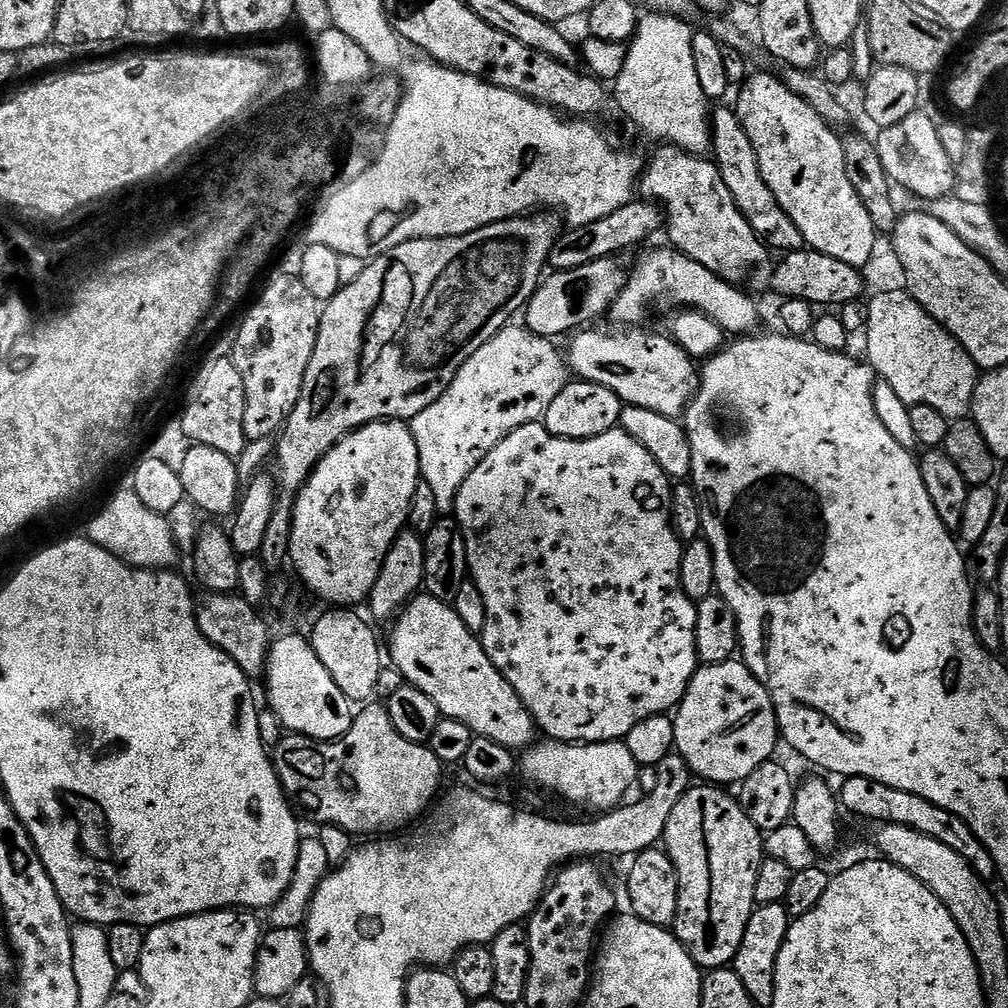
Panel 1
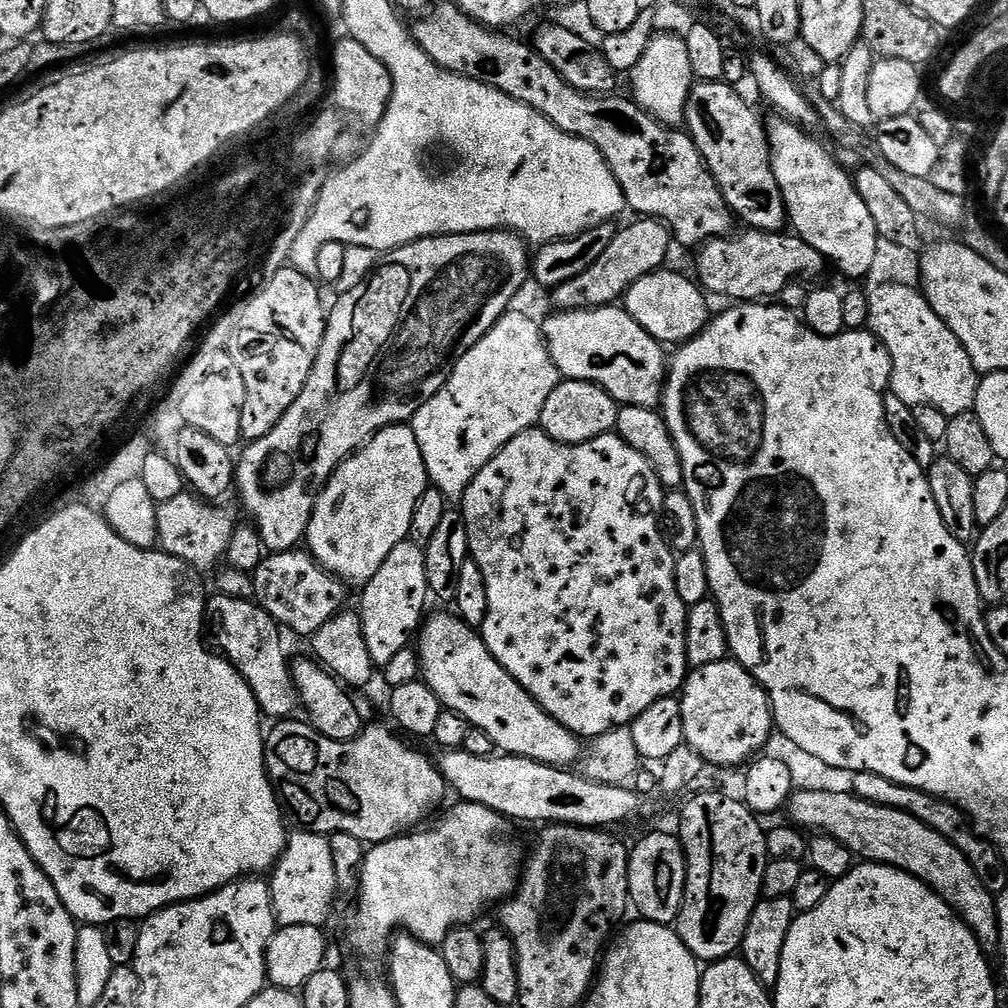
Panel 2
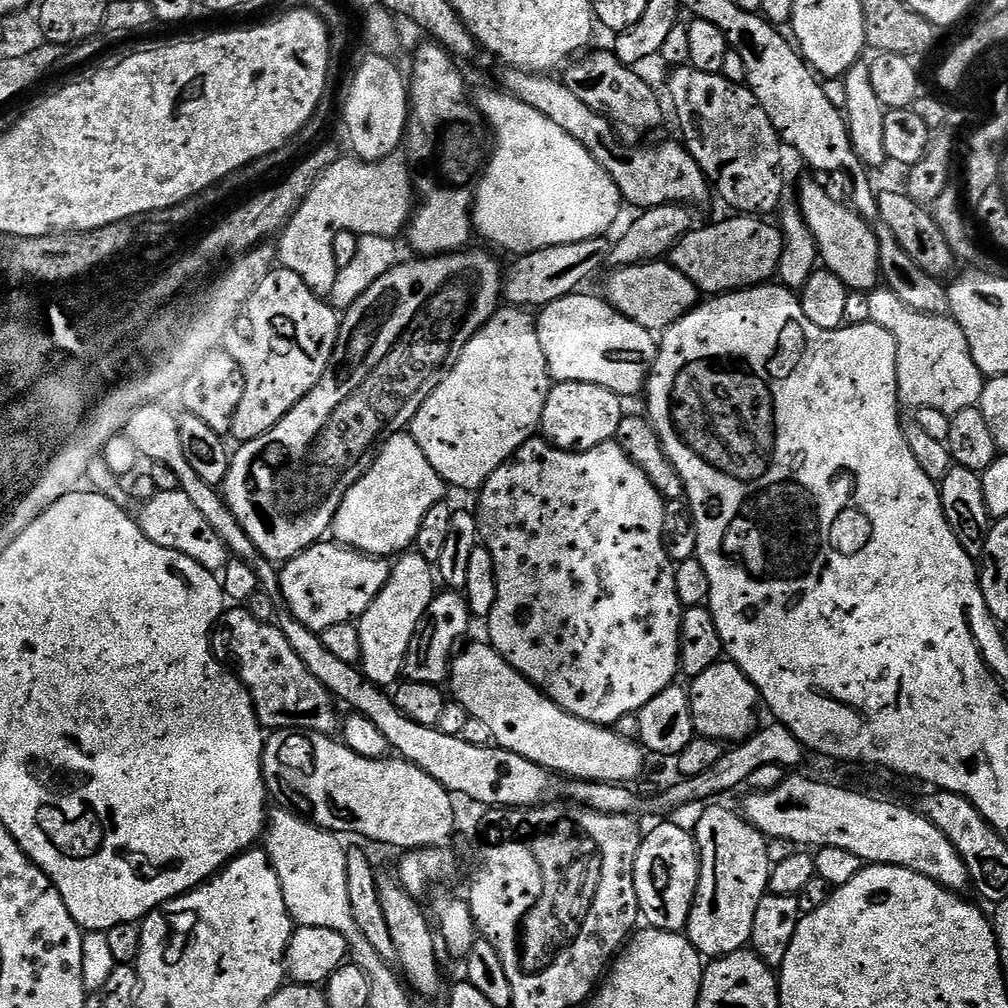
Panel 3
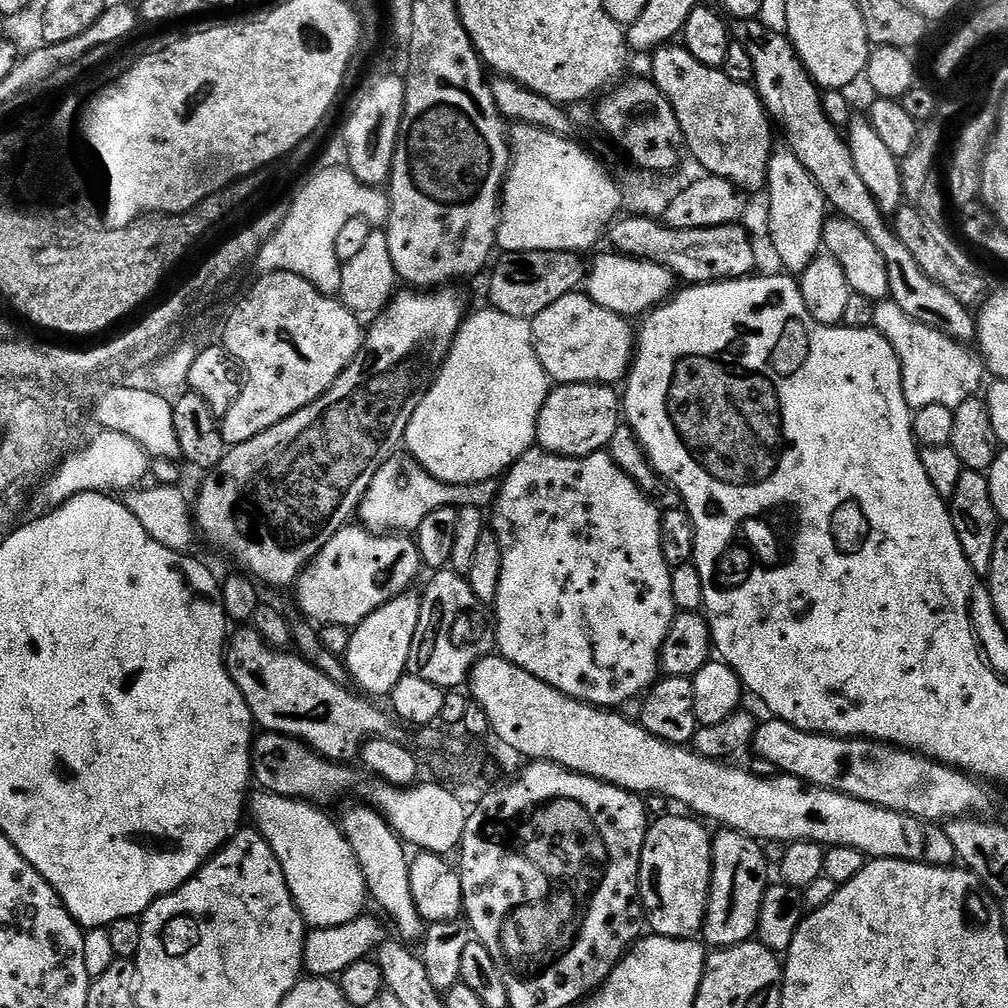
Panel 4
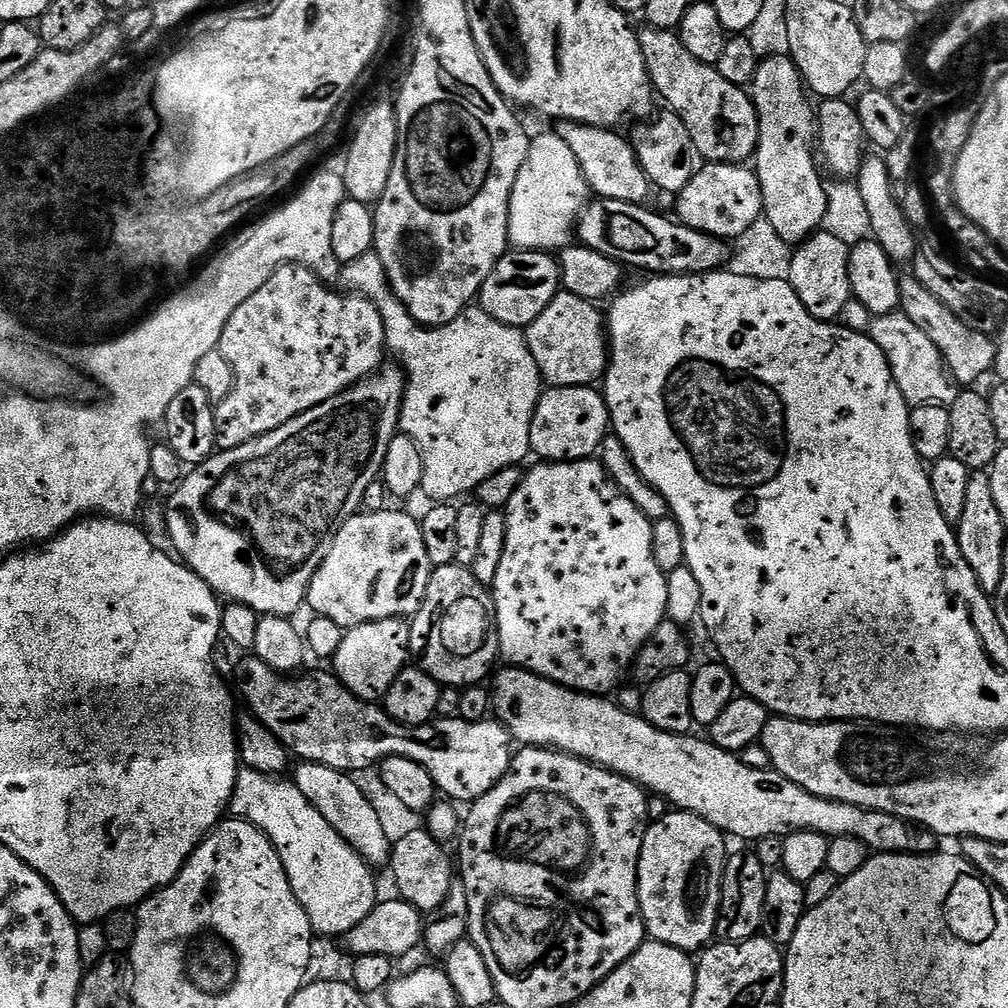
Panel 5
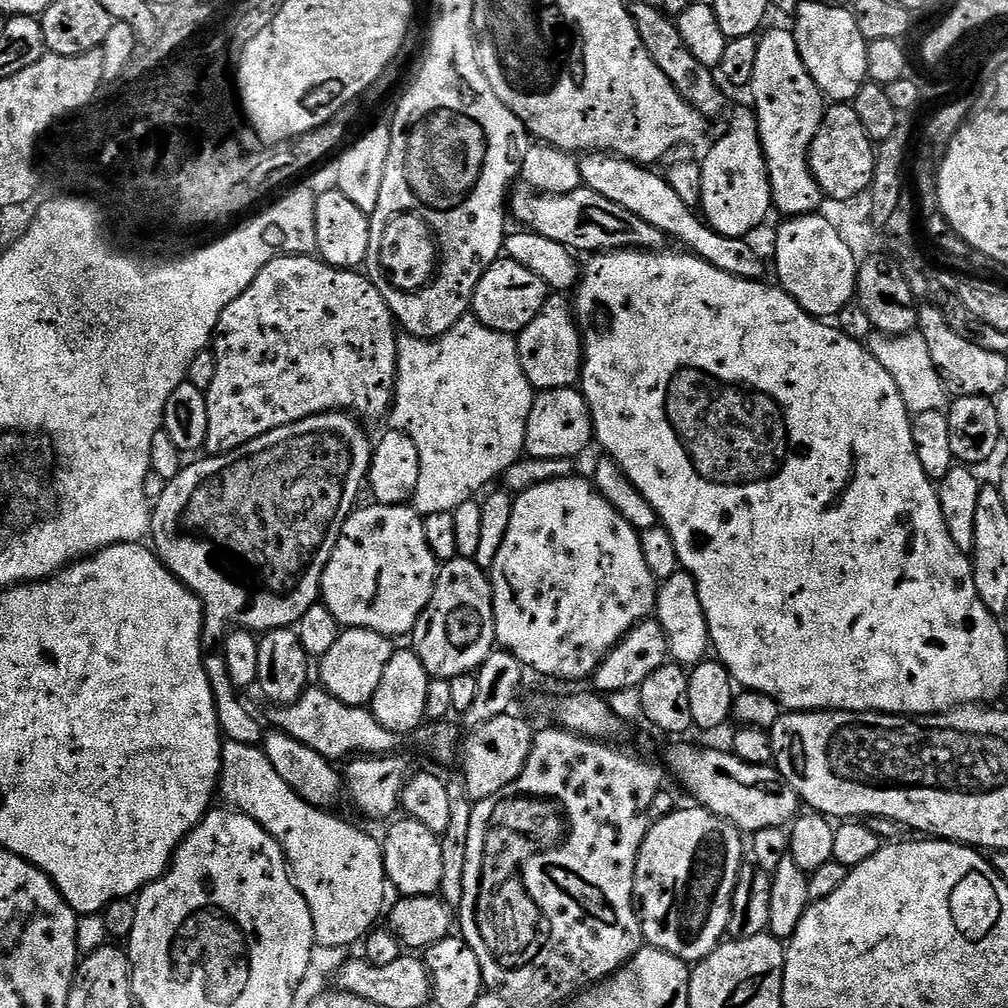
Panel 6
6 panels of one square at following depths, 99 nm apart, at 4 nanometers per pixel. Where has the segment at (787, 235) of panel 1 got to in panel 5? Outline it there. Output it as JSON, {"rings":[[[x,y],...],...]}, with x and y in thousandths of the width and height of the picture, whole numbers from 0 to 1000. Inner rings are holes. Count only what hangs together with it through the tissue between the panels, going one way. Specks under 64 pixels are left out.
{"rings":[[[639,26],[639,29],[634,29],[633,35],[650,94],[654,98],[656,95],[663,102],[662,106],[677,117],[681,129],[685,129],[685,137],[694,156],[707,163],[738,163],[745,160],[750,154],[754,136],[754,122],[745,94],[735,84],[720,81],[720,77],[716,77],[716,73],[712,73],[707,64],[692,62],[692,58],[688,58],[688,54],[685,54],[685,50],[677,46],[670,31]]]}

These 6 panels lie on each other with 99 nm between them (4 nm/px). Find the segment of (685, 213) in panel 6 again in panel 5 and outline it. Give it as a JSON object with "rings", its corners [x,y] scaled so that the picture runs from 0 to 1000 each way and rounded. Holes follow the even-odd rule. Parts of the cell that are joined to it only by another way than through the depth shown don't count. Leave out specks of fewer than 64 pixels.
{"rings":[[[561,119],[553,122],[550,127],[551,134],[558,137],[558,141],[562,141],[562,145],[565,145],[565,149],[569,149],[569,157],[573,157],[573,165],[575,172],[579,175],[584,188],[594,197],[612,198],[613,200],[638,203],[640,201],[643,190],[645,191],[645,184],[641,173],[637,169],[637,165],[633,161],[633,157],[629,153],[626,142],[622,138],[619,139],[614,135],[614,130],[606,127],[590,127],[584,123],[577,123],[570,119]]]}

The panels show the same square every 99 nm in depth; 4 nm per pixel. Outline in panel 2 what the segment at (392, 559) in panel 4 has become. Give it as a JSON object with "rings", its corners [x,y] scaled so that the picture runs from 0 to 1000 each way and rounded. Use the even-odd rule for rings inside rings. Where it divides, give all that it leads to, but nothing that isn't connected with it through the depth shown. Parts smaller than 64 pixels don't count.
{"rings":[[[305,546],[263,551],[261,558],[250,568],[250,576],[254,586],[253,598],[265,605],[279,624],[286,626],[287,623],[302,633],[310,632],[315,621],[327,617],[327,613],[334,611],[342,602],[342,576],[320,563]]]}

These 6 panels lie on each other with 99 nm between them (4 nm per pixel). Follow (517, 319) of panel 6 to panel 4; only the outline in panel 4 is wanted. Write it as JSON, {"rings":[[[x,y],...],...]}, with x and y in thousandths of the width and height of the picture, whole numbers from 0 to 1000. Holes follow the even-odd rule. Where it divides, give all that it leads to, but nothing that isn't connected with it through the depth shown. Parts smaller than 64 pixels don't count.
{"rings":[[[500,250],[497,258],[492,263],[489,261],[488,275],[484,278],[484,298],[487,305],[492,306],[498,312],[506,312],[510,315],[524,317],[527,314],[538,312],[542,304],[554,300],[562,292],[572,289],[581,275],[580,259],[570,250]]]}

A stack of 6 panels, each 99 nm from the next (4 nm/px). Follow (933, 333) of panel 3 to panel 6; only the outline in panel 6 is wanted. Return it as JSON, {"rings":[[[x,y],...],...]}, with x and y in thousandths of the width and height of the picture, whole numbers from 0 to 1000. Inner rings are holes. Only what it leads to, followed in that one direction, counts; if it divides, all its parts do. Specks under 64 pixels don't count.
{"rings":[[[866,328],[859,338],[859,344],[867,351],[867,355],[871,355],[871,359],[875,359],[875,363],[879,363],[883,375],[887,375],[887,383],[891,383],[895,399],[899,399],[902,410],[931,409],[939,406],[942,400],[941,387],[933,374],[933,368],[927,363],[927,355],[923,355],[923,343],[919,343],[919,335],[915,335],[912,328],[903,329],[899,333],[884,333],[878,329]]]}

